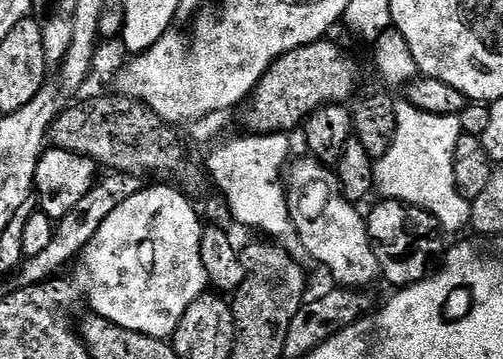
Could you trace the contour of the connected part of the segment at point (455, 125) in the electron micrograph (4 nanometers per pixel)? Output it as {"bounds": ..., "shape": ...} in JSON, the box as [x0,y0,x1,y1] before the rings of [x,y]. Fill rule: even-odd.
{"bounds":[373,102,471,233],"shape":[[[408,102],[397,104],[397,129],[391,150],[373,165],[373,183],[387,200],[414,204],[427,210],[446,233],[468,229],[471,202],[453,185],[455,142],[463,135],[456,116],[427,114]]]}

